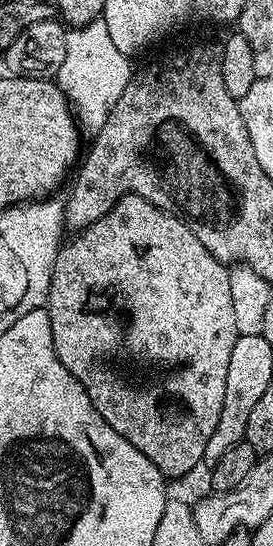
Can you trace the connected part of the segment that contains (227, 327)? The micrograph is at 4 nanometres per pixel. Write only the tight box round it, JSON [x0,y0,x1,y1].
[47,194,239,479]

